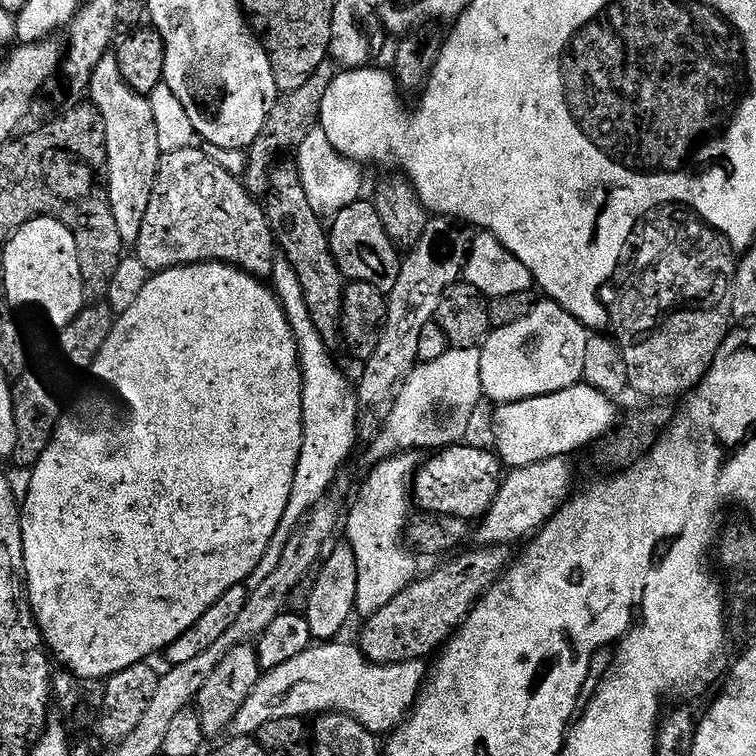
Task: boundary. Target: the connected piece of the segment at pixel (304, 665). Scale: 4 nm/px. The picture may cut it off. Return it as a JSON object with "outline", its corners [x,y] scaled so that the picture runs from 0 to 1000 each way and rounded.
{"outline":[[[423,849],[407,857],[394,870],[384,870],[366,884],[345,893],[335,915],[307,952],[307,974],[337,975],[339,967],[362,950],[407,950],[414,944],[440,939],[467,947],[496,971],[517,971],[534,956],[550,935],[550,922],[563,903],[561,873],[541,878],[495,878],[483,870],[470,851]]]}

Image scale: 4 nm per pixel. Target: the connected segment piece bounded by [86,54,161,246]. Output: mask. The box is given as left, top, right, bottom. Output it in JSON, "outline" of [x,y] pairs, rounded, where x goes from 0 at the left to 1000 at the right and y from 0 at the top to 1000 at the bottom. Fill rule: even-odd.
{"outline":[[[142,71],[130,83],[123,103],[114,118],[119,136],[135,151],[140,161],[140,198],[143,200],[143,262],[148,286],[157,292],[156,310],[164,325],[184,320],[184,304],[204,251],[213,198],[209,193],[209,171],[204,167],[204,146],[198,146],[194,126],[185,126],[161,101],[152,73]]]}

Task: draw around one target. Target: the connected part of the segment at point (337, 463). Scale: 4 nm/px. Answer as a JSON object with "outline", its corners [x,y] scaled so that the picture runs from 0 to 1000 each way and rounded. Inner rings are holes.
{"outline":[[[417,460],[413,470],[423,476],[418,481],[418,497],[429,515],[417,519],[413,511],[402,515],[402,578],[399,601],[394,606],[394,622],[389,627],[388,663],[407,661],[418,664],[425,660],[423,646],[434,646],[444,623],[460,608],[460,602],[471,593],[474,573],[474,529],[460,520],[460,503],[450,492],[443,492],[429,475],[437,471],[435,462]]]}

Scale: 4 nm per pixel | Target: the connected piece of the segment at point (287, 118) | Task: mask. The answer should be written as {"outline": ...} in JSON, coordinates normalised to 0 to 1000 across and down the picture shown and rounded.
{"outline":[[[438,78],[429,79],[426,87],[421,87],[421,93],[415,93],[410,103],[405,103],[401,114],[394,114],[394,119],[374,123],[366,131],[352,156],[352,167],[347,167],[341,183],[325,201],[328,224],[320,229],[320,239],[335,259],[344,262],[353,255],[354,243],[360,238],[358,226],[366,213],[377,204],[394,197],[413,169],[422,165],[426,130],[431,130],[431,119],[437,119],[437,108],[444,99],[447,99],[446,86]]]}

